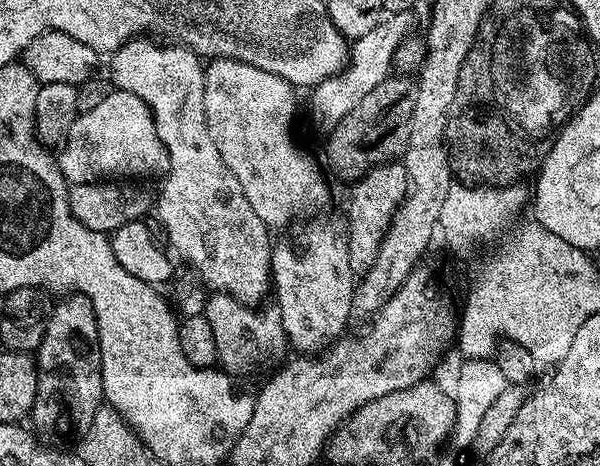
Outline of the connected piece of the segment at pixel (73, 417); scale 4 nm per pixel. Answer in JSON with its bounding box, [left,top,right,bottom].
[32,293,104,436]

